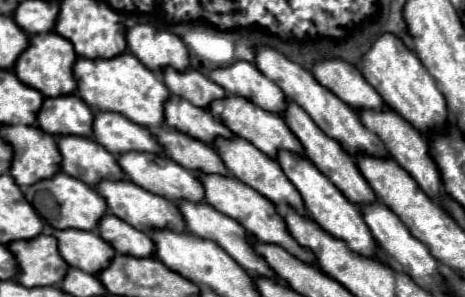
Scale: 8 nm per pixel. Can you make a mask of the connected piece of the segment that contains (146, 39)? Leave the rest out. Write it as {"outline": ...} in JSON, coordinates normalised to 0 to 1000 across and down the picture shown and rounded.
{"outline":[[[290,81],[269,108],[273,162],[320,229],[346,242],[355,222],[402,236],[406,189],[389,128],[372,108],[342,101],[329,81]]]}

